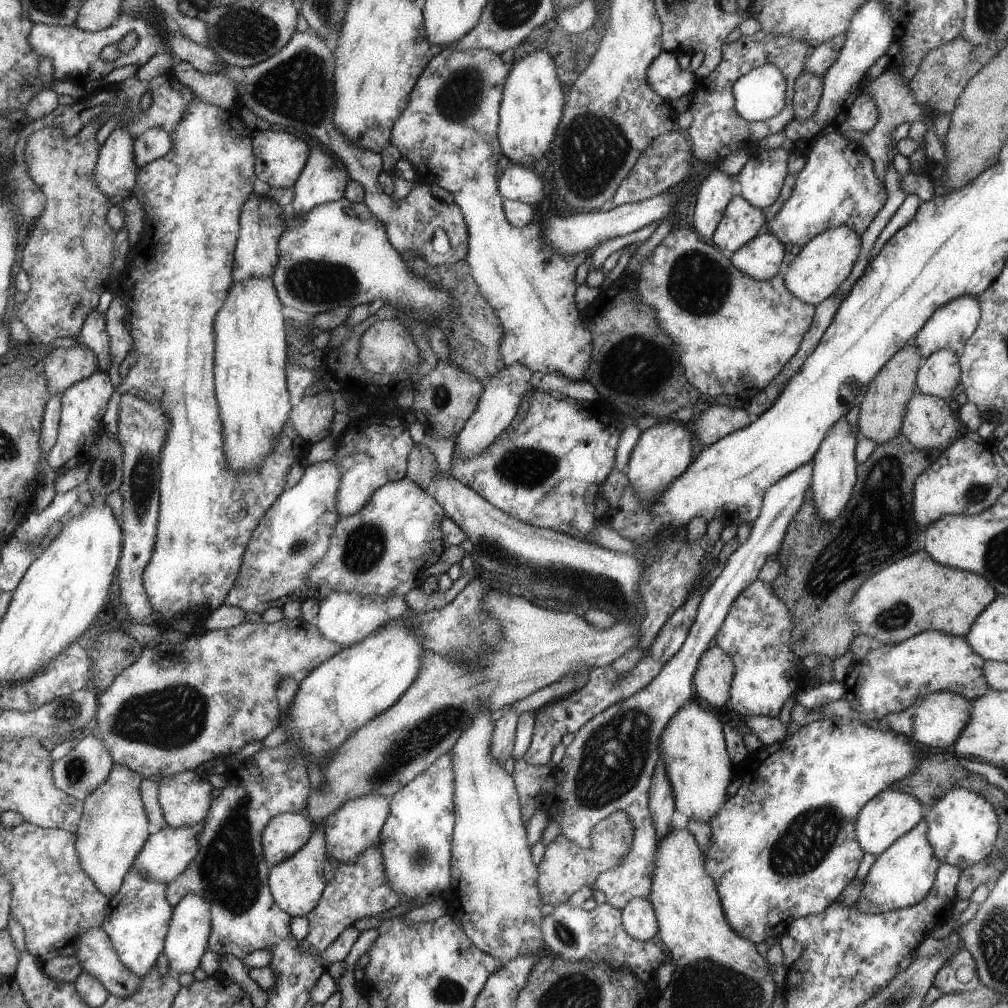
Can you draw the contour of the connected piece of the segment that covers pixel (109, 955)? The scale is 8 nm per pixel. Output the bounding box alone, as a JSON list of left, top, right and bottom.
[75,927,141,997]

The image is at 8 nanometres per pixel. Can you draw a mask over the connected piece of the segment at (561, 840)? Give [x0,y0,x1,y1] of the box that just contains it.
[537,811,634,907]

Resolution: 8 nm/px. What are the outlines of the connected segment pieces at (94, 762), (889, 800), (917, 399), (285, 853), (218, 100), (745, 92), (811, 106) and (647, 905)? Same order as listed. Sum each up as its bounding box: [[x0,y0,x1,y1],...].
[[53,733,113,802],[857,788,922,857],[901,392,965,450],[261,813,316,866],[171,66,238,108],[732,65,787,122],[792,70,823,119],[621,897,659,943]]

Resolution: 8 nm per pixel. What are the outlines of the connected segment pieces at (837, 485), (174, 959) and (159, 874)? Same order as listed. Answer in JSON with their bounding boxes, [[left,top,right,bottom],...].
[[811,419,860,522],[164,895,213,977],[132,821,204,883]]

